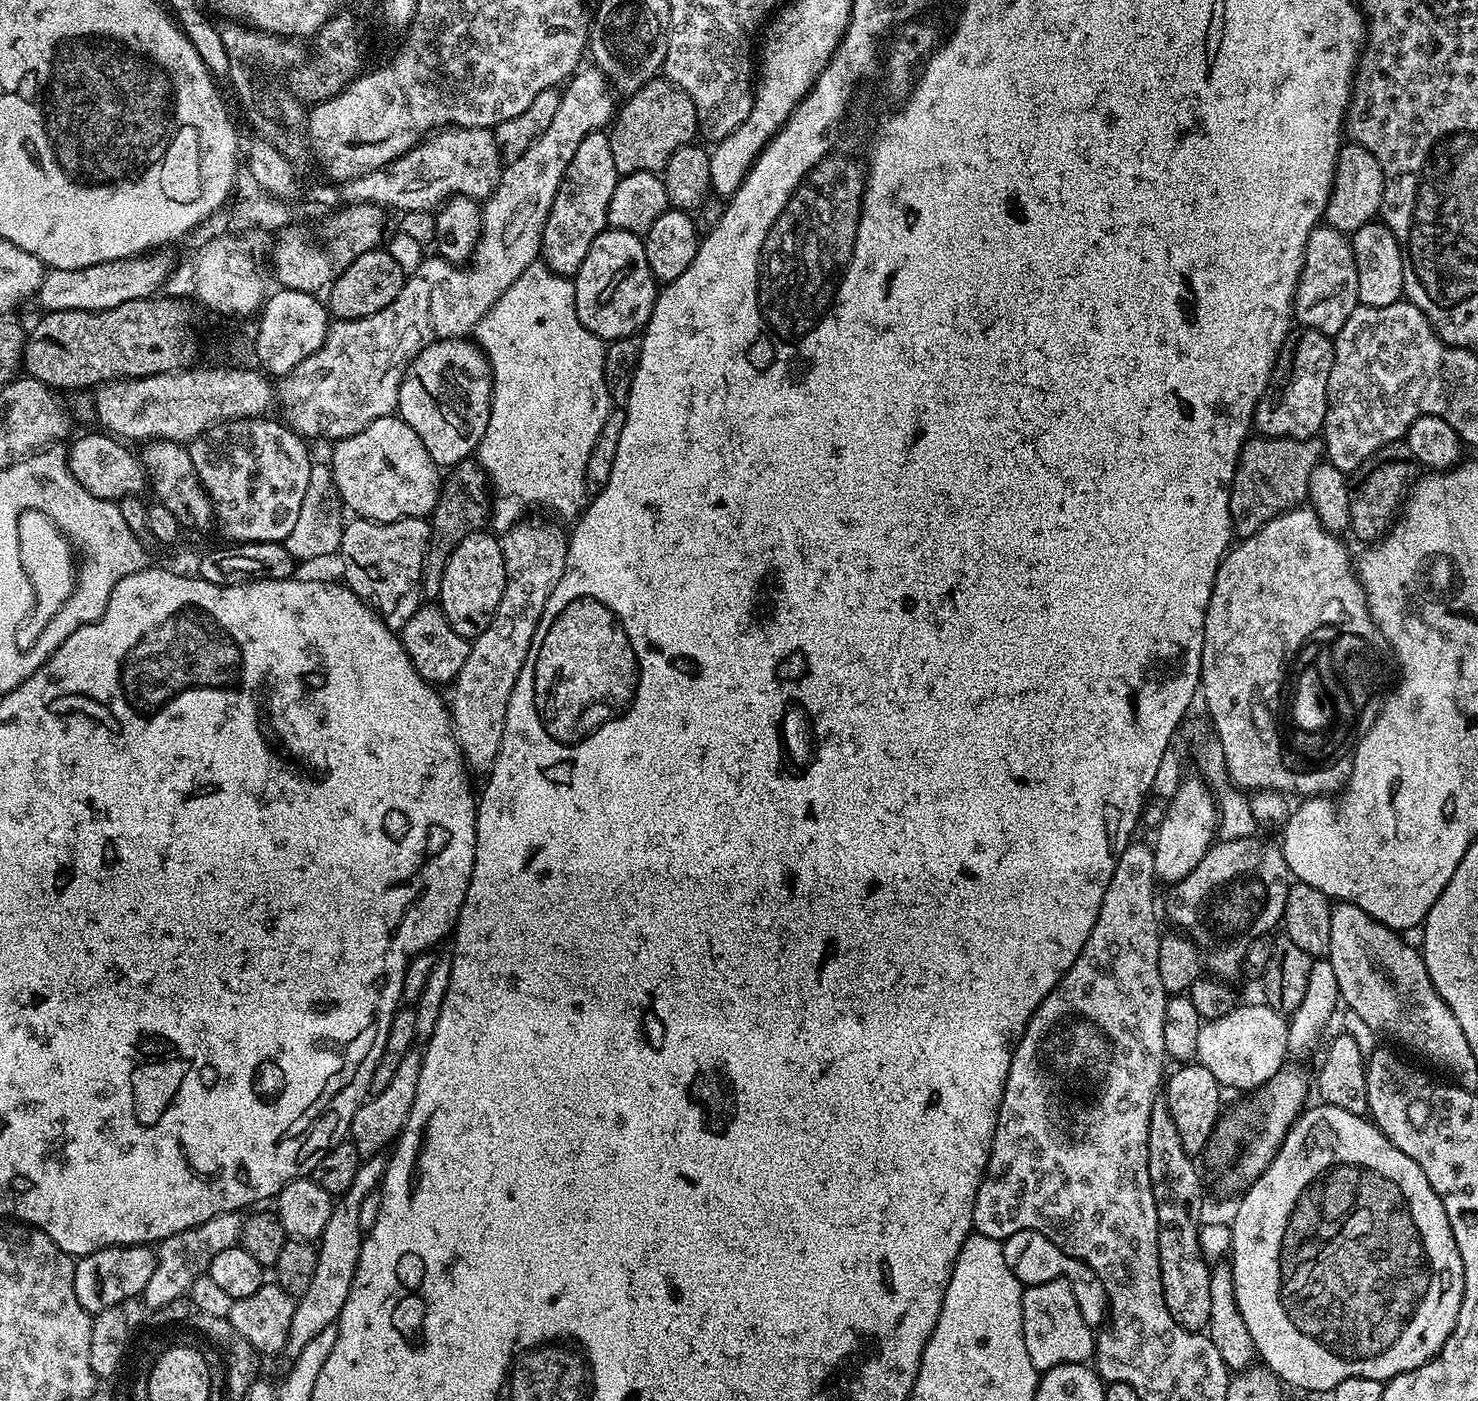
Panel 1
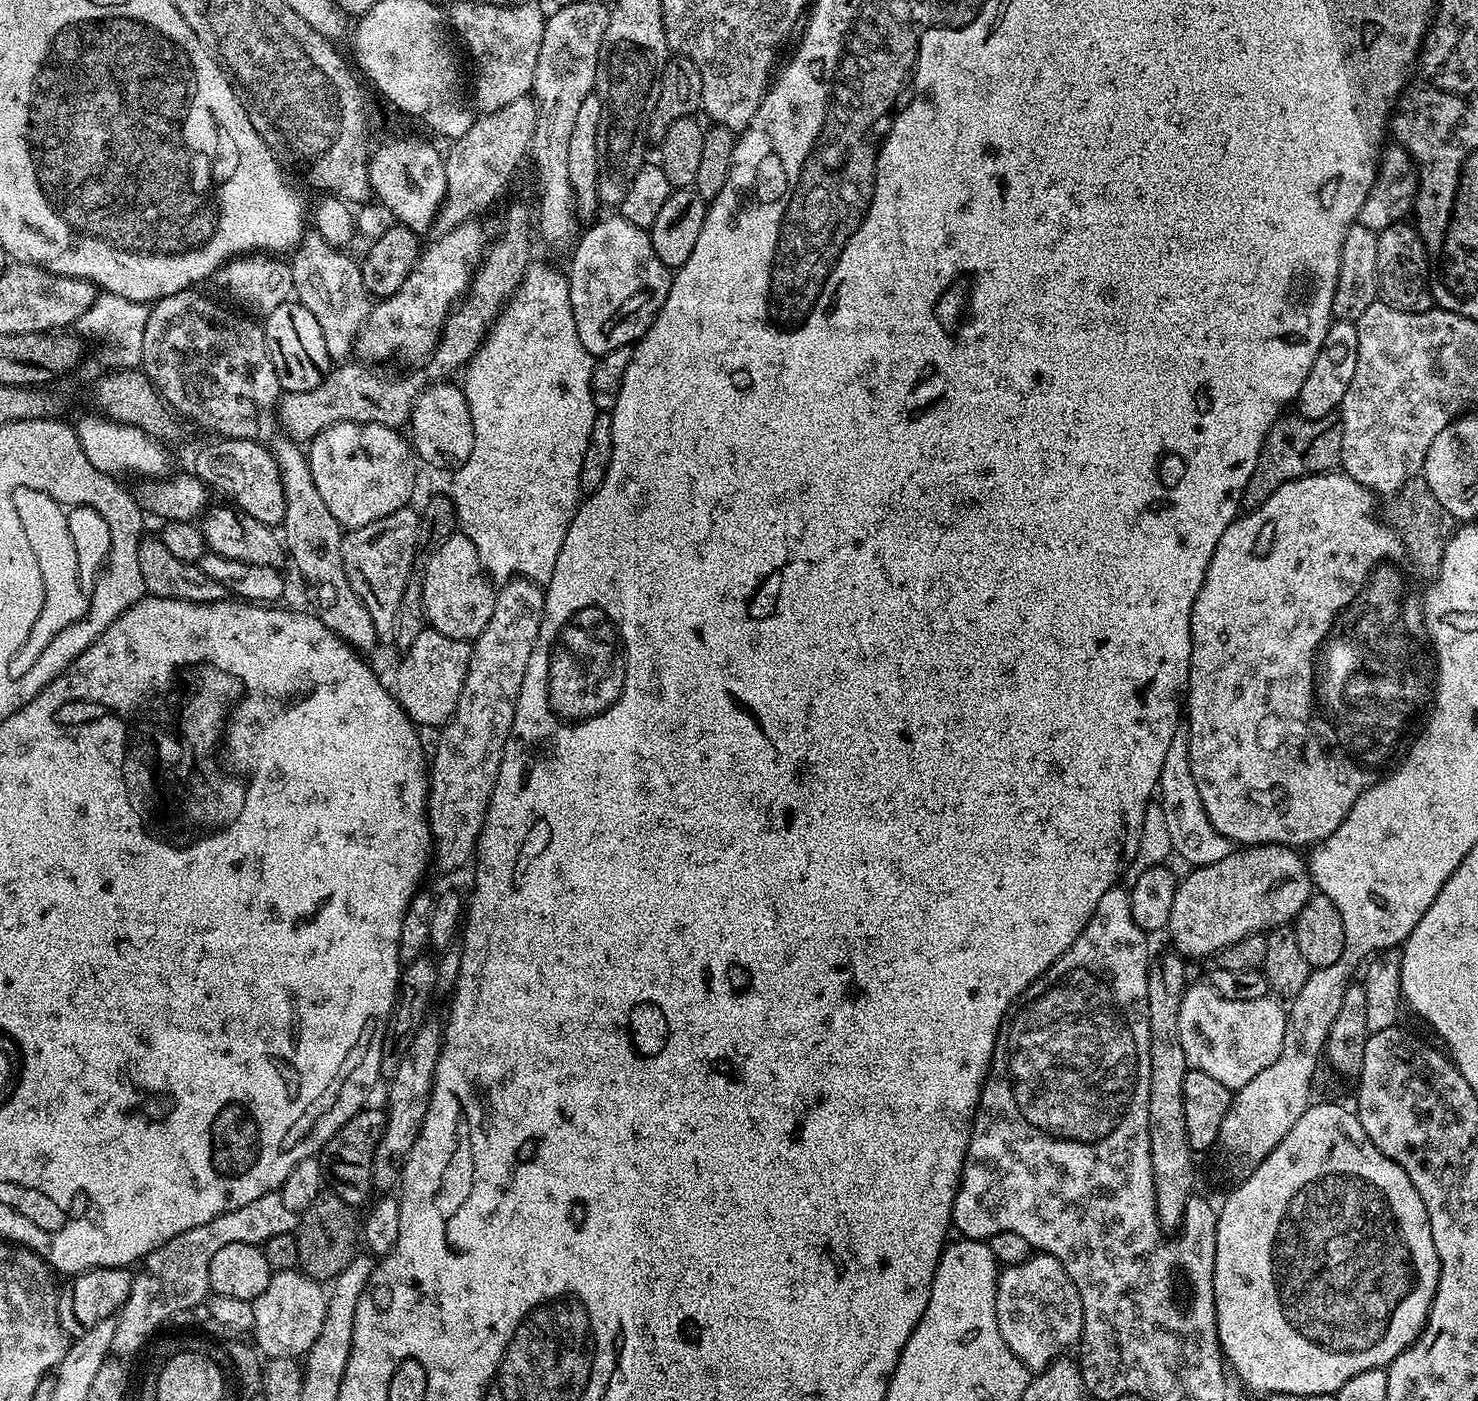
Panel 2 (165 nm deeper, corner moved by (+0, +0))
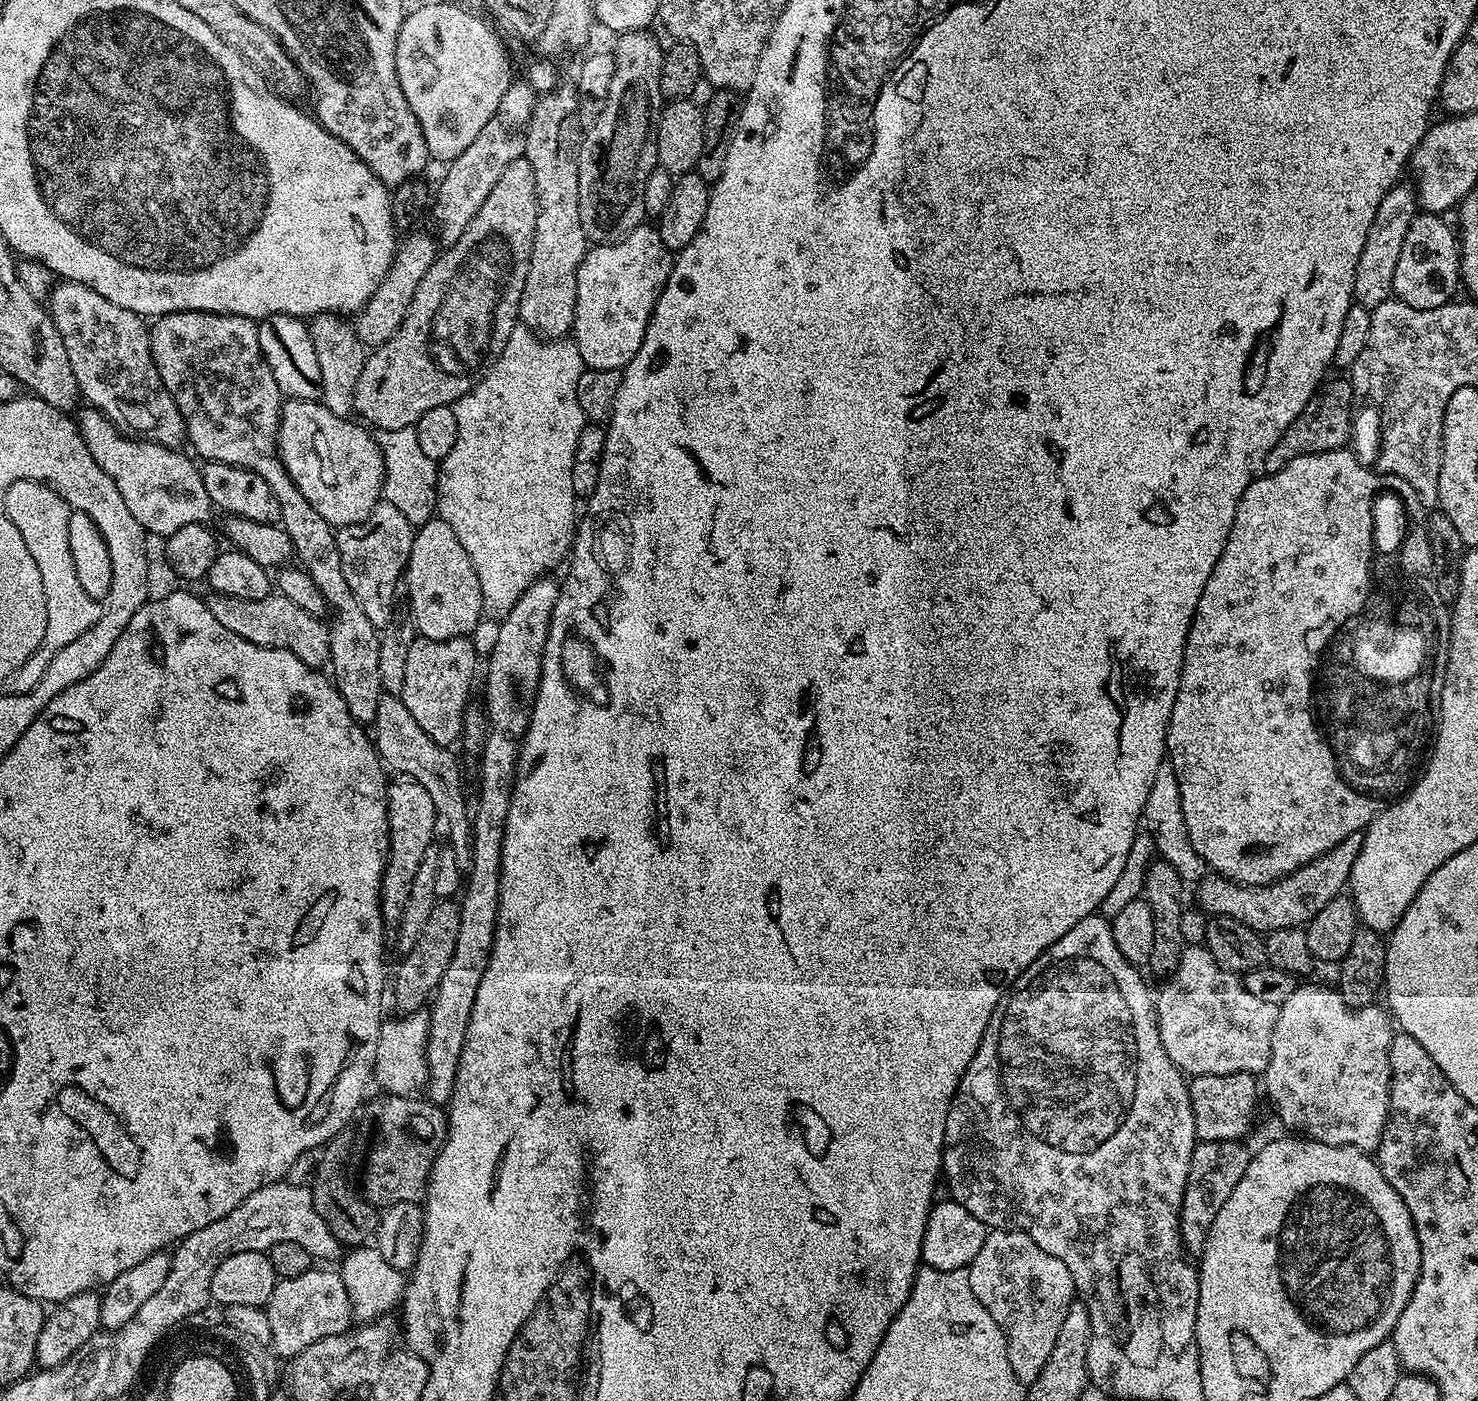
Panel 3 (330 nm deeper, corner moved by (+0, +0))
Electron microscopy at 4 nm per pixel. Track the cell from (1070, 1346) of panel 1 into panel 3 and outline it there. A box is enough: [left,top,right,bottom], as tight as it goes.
[966,1230,1077,1384]

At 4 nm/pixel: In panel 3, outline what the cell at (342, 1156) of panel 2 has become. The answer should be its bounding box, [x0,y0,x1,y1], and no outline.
[359,1095,448,1210]

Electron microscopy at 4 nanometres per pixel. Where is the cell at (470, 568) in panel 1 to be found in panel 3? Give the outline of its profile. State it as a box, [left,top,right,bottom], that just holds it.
[406,518,484,640]

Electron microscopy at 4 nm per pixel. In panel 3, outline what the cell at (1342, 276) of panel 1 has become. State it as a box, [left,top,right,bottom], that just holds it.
[1352,182,1418,309]

